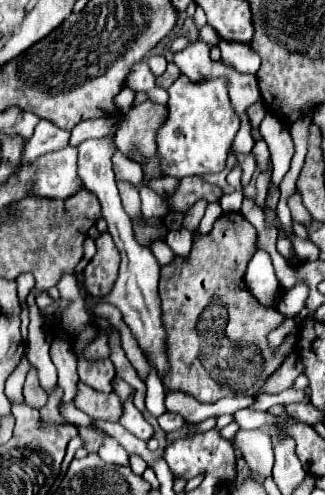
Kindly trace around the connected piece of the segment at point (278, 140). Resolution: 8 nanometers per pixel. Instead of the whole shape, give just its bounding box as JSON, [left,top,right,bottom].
[259,117,295,185]

